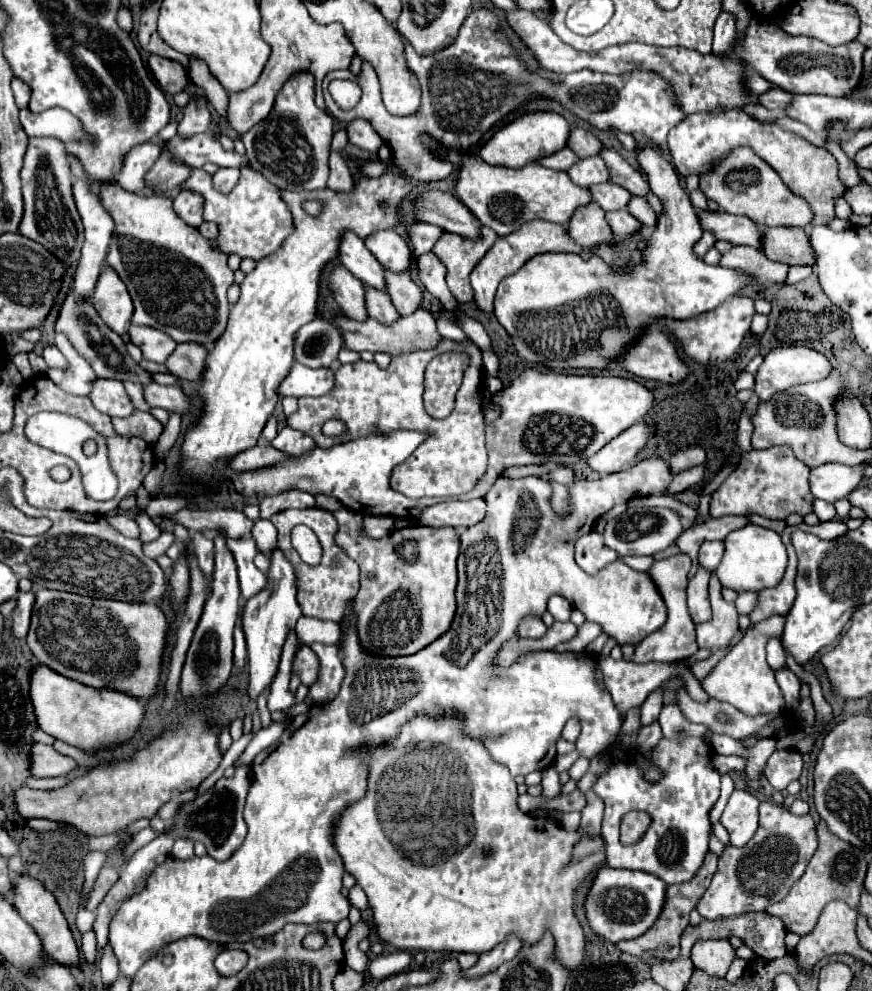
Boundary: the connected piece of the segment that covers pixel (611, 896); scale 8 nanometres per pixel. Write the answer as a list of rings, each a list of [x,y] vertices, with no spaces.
[[[602,866],[592,880],[592,886],[588,890],[584,910],[586,910],[586,920],[588,926],[592,928],[594,934],[610,940],[610,942],[620,942],[620,940],[630,940],[642,936],[646,930],[652,928],[656,918],[662,912],[664,904],[664,892],[666,892],[666,882],[662,882],[654,874],[646,874],[640,870],[618,870],[610,866]]]

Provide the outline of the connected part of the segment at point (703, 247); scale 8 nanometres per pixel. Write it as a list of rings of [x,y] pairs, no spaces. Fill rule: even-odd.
[[[704,232],[702,238],[700,238],[700,242],[694,244],[694,254],[696,254],[698,258],[704,258],[704,254],[714,246],[714,242],[716,242],[716,238],[714,238],[710,232]]]

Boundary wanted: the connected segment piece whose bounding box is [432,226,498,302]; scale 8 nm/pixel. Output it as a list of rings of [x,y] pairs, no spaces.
[[[482,226],[480,236],[474,240],[462,238],[460,234],[444,232],[432,248],[432,254],[446,266],[446,284],[458,302],[472,302],[474,290],[470,286],[470,272],[476,262],[490,250],[498,236],[494,230]]]

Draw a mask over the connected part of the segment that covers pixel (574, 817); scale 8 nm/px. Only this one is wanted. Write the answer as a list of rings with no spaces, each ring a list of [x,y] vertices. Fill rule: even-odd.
[[[571,812],[563,815],[560,826],[564,830],[578,830],[581,821],[581,814],[579,812]]]

